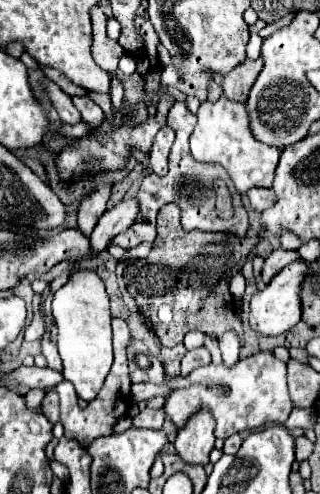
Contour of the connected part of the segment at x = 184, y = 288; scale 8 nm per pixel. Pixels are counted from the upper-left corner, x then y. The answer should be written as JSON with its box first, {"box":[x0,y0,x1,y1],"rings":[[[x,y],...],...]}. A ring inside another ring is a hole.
{"box":[125,204,259,348],"rings":[[[167,204],[165,208],[159,210],[157,238],[153,242],[153,248],[147,258],[135,260],[133,264],[129,264],[125,268],[125,282],[127,282],[129,294],[137,302],[139,310],[153,322],[155,334],[163,346],[173,348],[173,346],[181,344],[185,334],[191,330],[199,330],[213,338],[219,338],[227,330],[235,330],[237,334],[243,332],[241,320],[235,314],[233,296],[229,292],[229,280],[243,268],[249,254],[255,252],[257,244],[259,244],[259,236],[245,236],[241,240],[239,236],[215,234],[215,232],[203,232],[203,230],[183,232],[179,226],[179,208],[175,204]],[[199,254],[201,254],[201,268],[195,270],[195,268],[191,268],[191,260],[197,258]]]}

